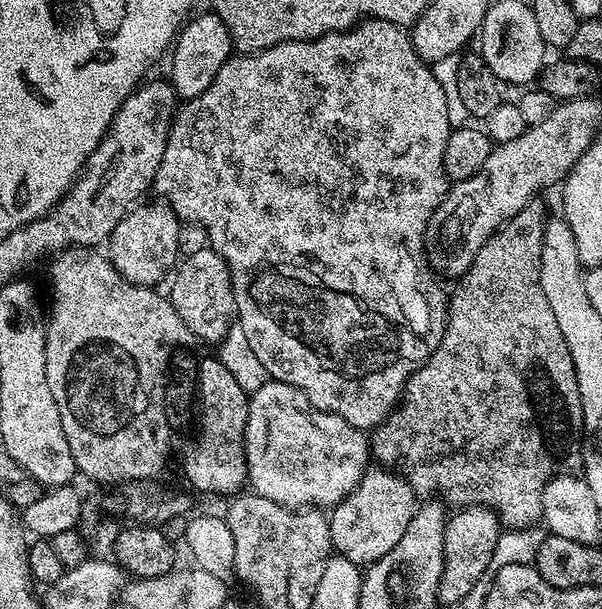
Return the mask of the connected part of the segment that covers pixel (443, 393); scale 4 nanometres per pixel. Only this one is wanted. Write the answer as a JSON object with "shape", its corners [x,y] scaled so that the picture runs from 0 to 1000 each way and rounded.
{"shape":[[[890,325],[872,337],[862,348],[849,358],[849,361],[837,366],[831,376],[816,388],[816,394],[809,394],[809,401],[796,411],[789,427],[784,429],[782,440],[777,442],[774,450],[766,452],[759,470],[752,476],[752,484],[748,486],[746,496],[743,494],[743,521],[739,524],[739,544],[736,552],[729,558],[729,565],[721,571],[719,583],[708,591],[684,617],[673,626],[673,642],[666,647],[666,658],[654,667],[653,673],[641,683],[633,698],[625,701],[616,713],[616,745],[621,754],[626,752],[635,767],[651,768],[666,783],[676,787],[683,795],[683,801],[694,811],[694,814],[719,814],[724,813],[728,819],[738,821],[748,833],[771,834],[776,831],[806,831],[812,837],[821,837],[826,844],[826,852],[832,856],[834,865],[847,870],[870,870],[874,867],[885,867],[900,856],[899,836],[902,834],[902,811],[905,796],[910,795],[925,780],[934,775],[952,775],[965,765],[965,729],[967,721],[962,714],[967,711],[965,691],[968,690],[968,677],[965,675],[965,658],[962,657],[960,627],[958,619],[953,614],[953,598],[947,588],[945,573],[940,568],[940,560],[935,558],[935,548],[929,540],[929,532],[924,530],[922,512],[915,507],[915,499],[909,494],[909,486],[902,481],[900,468],[895,466],[895,440],[899,438],[900,424],[900,401],[904,397],[905,366],[909,363],[909,353],[905,353],[905,338],[899,332],[900,327]]]}

